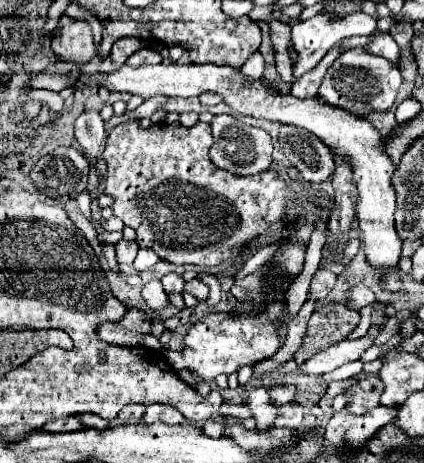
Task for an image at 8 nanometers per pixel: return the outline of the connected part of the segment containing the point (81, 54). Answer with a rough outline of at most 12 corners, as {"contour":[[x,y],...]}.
{"contour":[[73,19],[51,41],[61,61],[95,57],[87,21]]}

